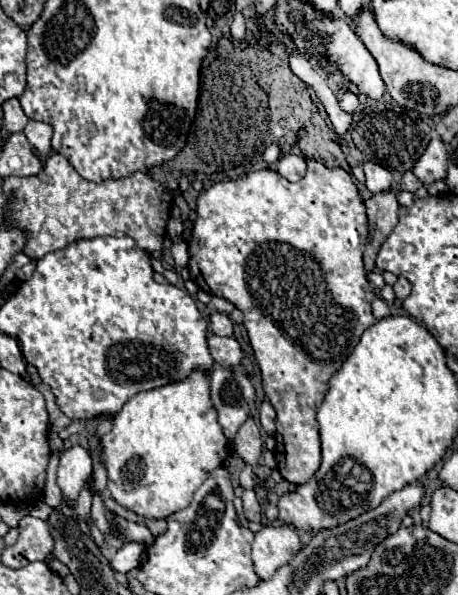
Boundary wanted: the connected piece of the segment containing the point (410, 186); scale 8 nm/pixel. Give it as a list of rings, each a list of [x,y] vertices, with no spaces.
[[[407,171],[407,173],[403,175],[403,181],[401,181],[401,187],[399,187],[399,189],[415,193],[419,187],[423,187],[423,183],[421,183],[421,181],[411,173],[411,171]]]

